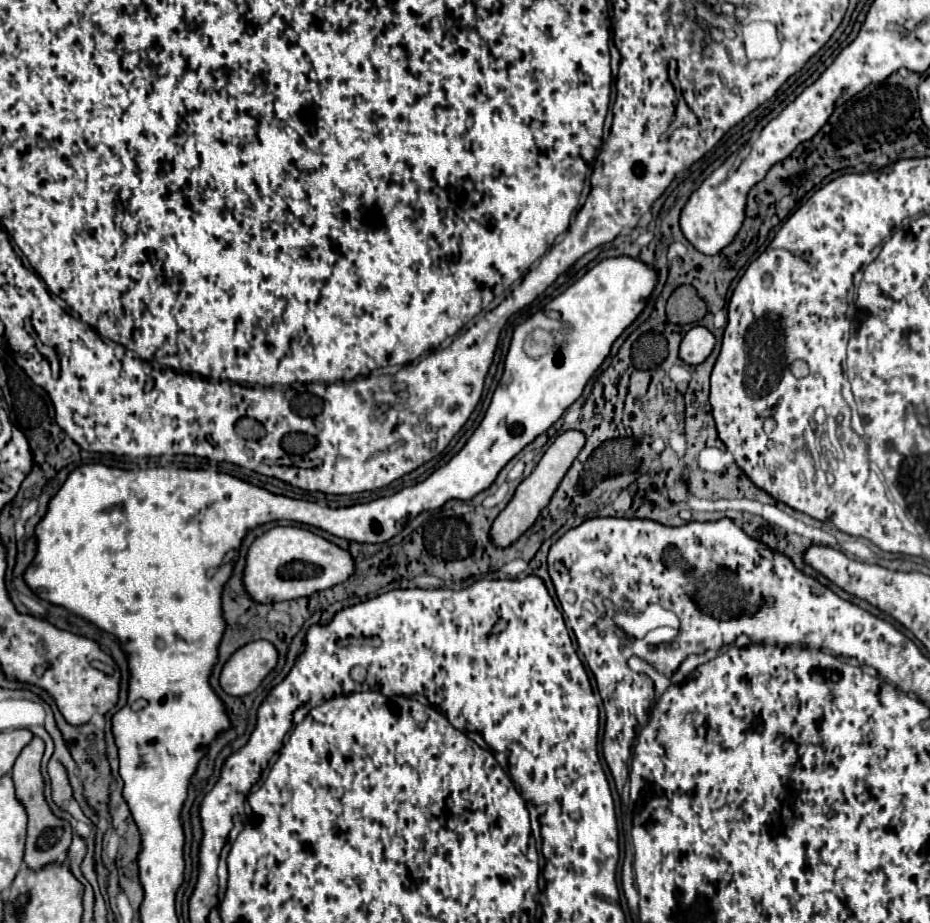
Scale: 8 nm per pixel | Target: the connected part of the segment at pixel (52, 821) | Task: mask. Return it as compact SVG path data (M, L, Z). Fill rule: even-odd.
M33 737L31 743L17 757L17 761L13 765L13 771L11 771L11 779L13 779L13 785L15 785L15 797L25 807L25 813L27 813L27 841L25 841L23 863L33 871L43 869L49 863L61 861L65 857L69 845L71 845L71 827L69 827L69 823L57 819L51 813L51 809L47 807L45 797L43 797L43 787L45 787L43 777L41 777L43 749L45 749L43 741L39 737Z

